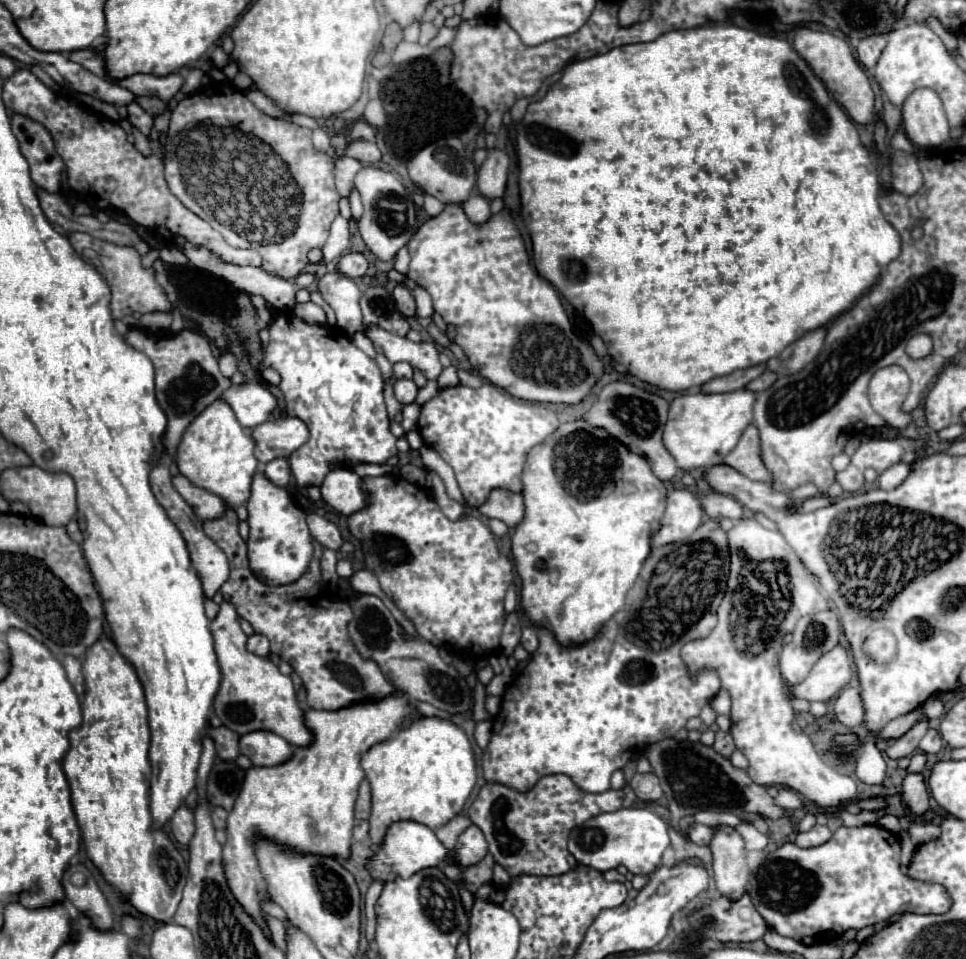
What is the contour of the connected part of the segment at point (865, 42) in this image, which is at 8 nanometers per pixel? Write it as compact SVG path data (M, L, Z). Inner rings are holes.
M866 37L858 45L858 59L866 65L866 69L874 69L884 47L886 47L884 37Z

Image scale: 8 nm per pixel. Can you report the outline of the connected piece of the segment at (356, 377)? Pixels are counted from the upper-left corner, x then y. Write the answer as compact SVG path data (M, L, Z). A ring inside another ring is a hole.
M290 311L286 313L286 321L280 321L280 313L274 313L274 319L276 321L270 327L270 343L266 347L262 365L272 367L280 373L280 389L286 399L286 413L290 417L300 417L302 421L306 421L310 429L310 441L302 445L302 449L296 449L288 459L296 483L300 487L320 487L332 467L356 467L360 463L384 465L390 457L394 457L398 453L396 437L390 433L390 419L382 399L384 379L376 361L372 361L364 351L360 351L336 327L330 329L304 323Z

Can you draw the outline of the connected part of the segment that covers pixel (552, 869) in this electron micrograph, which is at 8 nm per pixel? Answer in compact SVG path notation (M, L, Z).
M566 775L542 777L528 793L518 793L498 783L486 783L468 809L468 817L482 829L494 861L512 877L522 873L558 875L576 867L574 857L570 857L566 849L566 837L570 831L598 813L618 811L622 807L622 797L624 793L614 789L586 793Z

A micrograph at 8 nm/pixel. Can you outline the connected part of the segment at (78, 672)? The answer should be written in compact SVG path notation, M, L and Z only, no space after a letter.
M66 655L64 661L62 661L62 665L64 665L66 673L68 673L68 681L72 683L74 691L78 693L78 697L82 697L84 695L84 677L82 677L82 665L80 665L80 661L74 659L74 657L70 657L70 655Z

